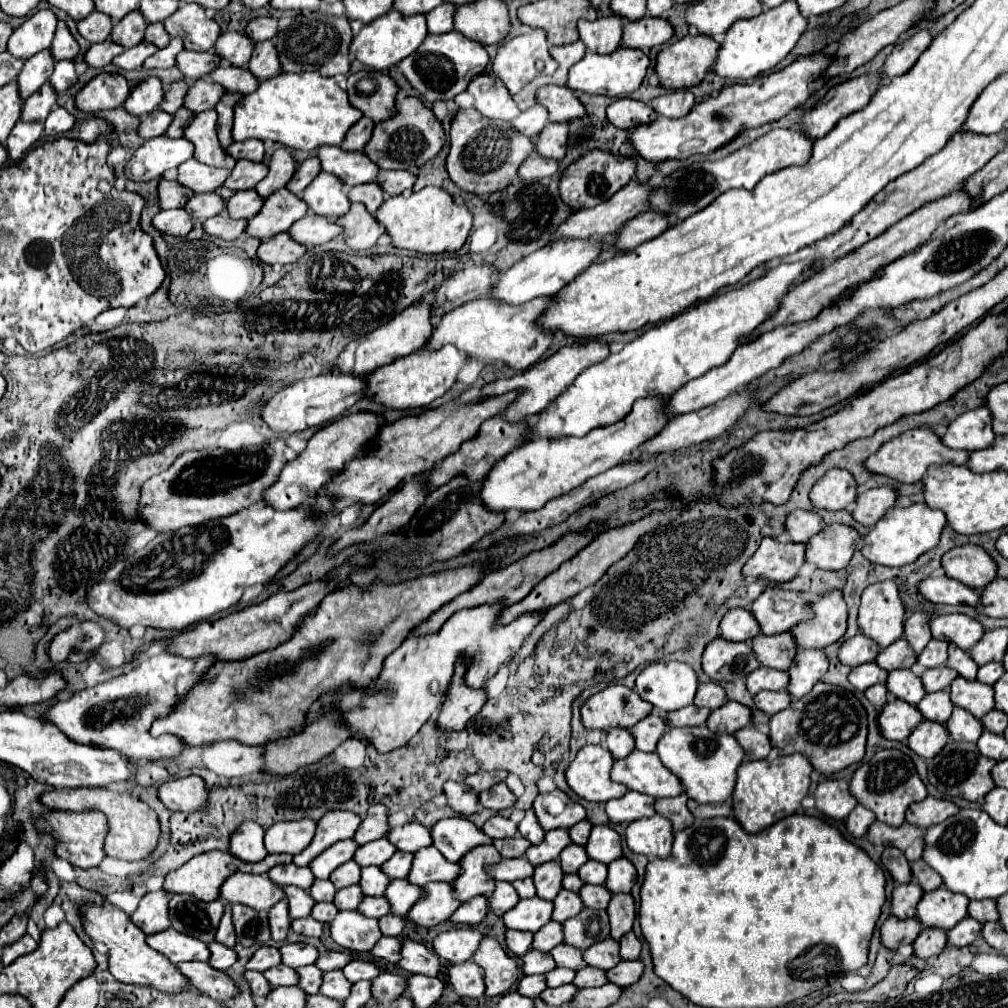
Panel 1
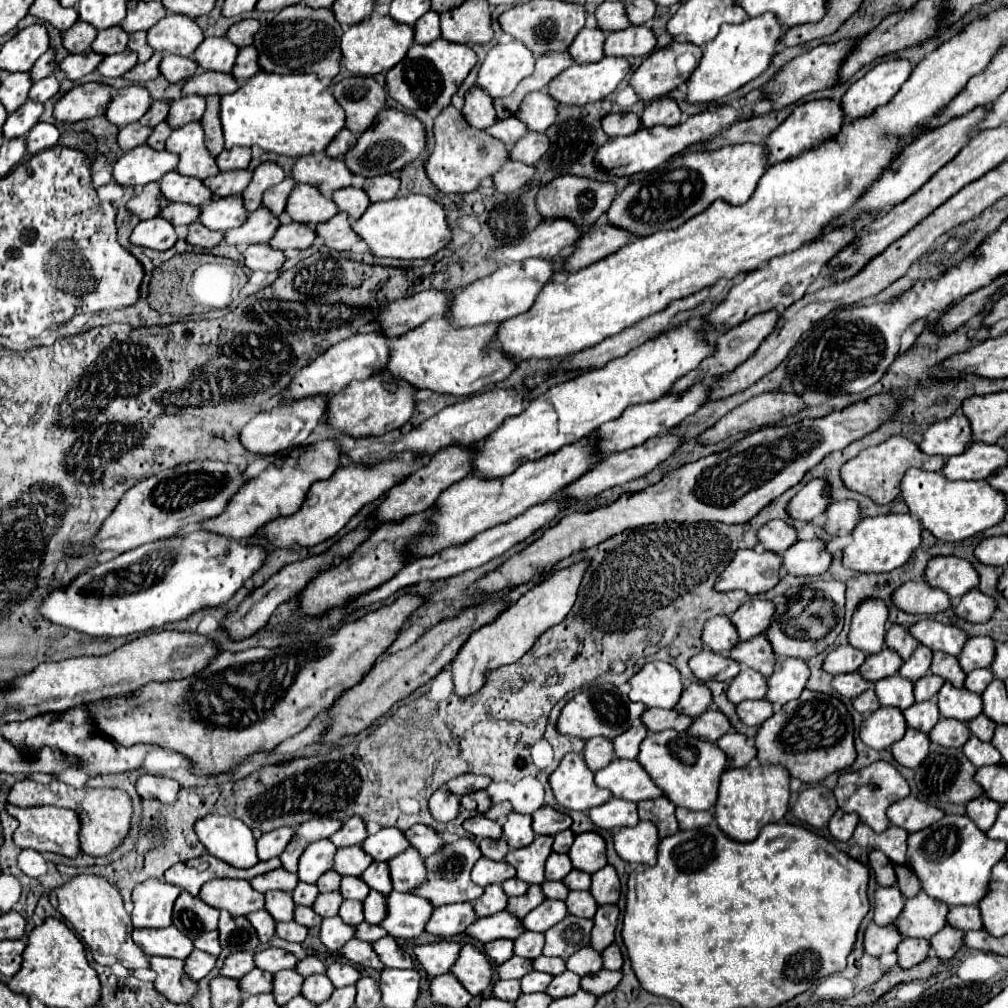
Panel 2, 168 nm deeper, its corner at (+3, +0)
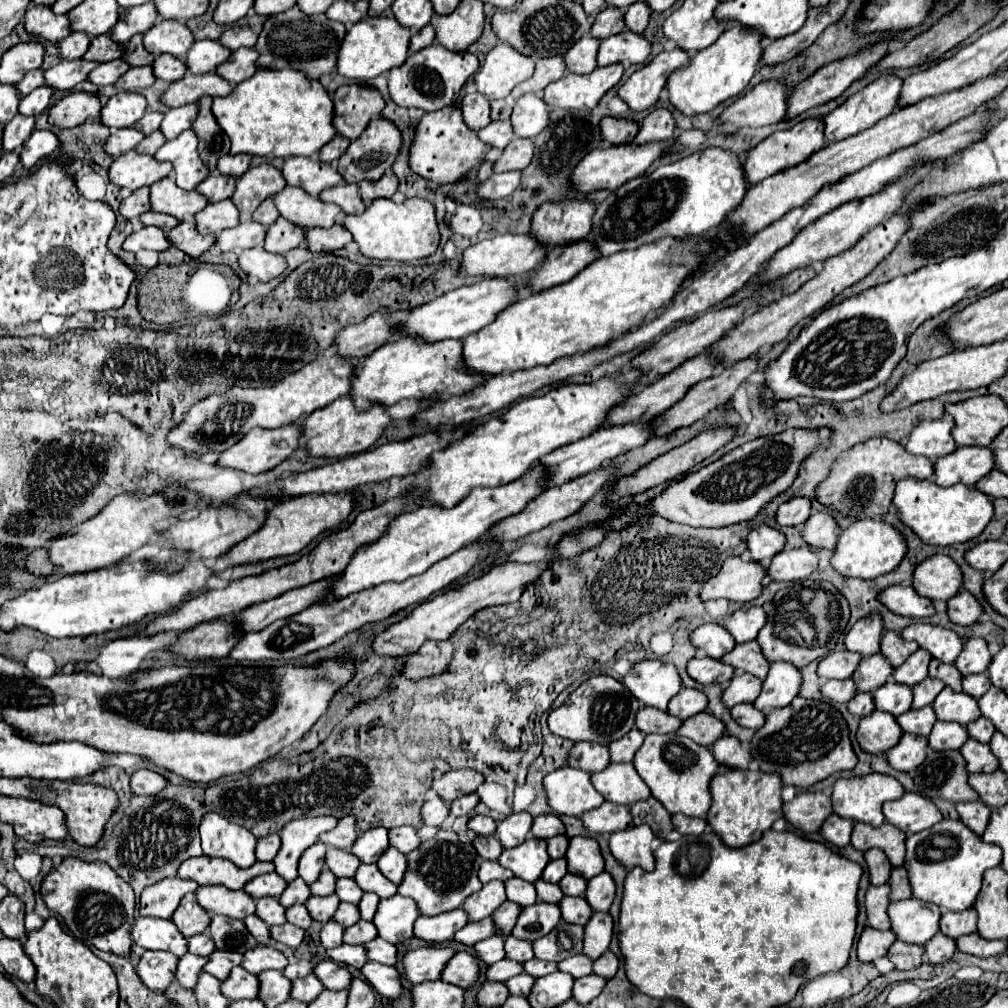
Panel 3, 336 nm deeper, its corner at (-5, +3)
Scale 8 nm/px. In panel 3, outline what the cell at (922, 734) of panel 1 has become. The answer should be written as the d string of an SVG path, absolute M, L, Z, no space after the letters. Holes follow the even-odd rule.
M903 734L899 744L887 750L887 760L895 770L903 772L915 772L923 760L925 760L925 750L927 750L927 738L925 736L909 736Z

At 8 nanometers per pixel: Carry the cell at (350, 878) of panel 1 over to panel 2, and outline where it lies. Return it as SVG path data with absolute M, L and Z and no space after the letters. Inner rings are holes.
M329 869L317 879L315 885L317 885L319 893L327 893L327 891L339 891L339 881L341 881L341 877L333 869Z

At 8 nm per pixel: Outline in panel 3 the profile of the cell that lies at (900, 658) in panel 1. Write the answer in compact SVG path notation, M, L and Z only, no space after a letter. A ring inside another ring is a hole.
M875 654L875 656L863 658L851 678L855 680L859 692L873 692L891 678L893 670L895 668L889 666L889 662L885 662L881 654Z

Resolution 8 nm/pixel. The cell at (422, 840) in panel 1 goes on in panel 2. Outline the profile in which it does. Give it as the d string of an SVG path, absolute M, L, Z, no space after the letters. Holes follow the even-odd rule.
M395 827L379 829L361 843L361 849L371 855L373 861L389 861L393 855L397 855L397 851L405 851L407 847L409 843L405 843L403 831Z

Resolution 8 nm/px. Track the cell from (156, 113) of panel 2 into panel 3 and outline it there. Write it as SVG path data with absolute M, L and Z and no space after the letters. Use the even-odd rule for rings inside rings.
M145 112L145 116L135 124L135 128L145 134L151 134L151 132L159 130L161 120L163 120L163 112Z

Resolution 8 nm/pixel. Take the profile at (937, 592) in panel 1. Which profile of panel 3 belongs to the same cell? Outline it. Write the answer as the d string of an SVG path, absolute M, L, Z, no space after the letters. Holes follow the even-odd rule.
M889 586L881 592L879 600L895 614L909 616L909 618L929 618L935 614L933 600L923 598L915 592L913 586Z

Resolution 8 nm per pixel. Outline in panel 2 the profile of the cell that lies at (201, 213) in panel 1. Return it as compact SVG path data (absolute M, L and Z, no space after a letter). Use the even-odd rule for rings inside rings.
M169 203L169 205L163 207L159 213L161 213L161 215L157 215L157 217L163 217L163 219L167 219L173 227L179 227L179 225L191 223L191 221L199 215L199 209L193 207L193 205L185 205L185 203Z

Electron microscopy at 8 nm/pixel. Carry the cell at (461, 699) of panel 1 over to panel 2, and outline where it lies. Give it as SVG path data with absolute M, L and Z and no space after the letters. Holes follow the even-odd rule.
M585 561L573 567L567 567L563 571L557 571L555 575L549 575L545 583L527 591L517 603L505 609L493 623L477 629L469 637L469 641L463 645L459 655L453 659L455 693L465 697L479 691L483 687L483 677L487 671L519 661L531 649L537 635L561 623L577 599L577 589L579 589L583 571L585 571Z

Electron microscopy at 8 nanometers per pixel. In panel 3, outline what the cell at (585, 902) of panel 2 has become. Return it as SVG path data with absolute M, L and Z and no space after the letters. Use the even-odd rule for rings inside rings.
M567 896L559 902L559 906L561 906L563 920L567 920L571 924L585 926L589 922L589 916L593 914L593 910L589 908L589 902L583 896L579 896L579 898L569 898Z

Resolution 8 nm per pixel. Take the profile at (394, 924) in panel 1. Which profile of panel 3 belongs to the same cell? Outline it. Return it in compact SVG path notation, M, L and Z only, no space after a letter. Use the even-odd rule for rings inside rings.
M359 920L357 924L353 924L345 930L343 942L345 944L365 944L373 938L377 938L377 926L367 922L367 920Z

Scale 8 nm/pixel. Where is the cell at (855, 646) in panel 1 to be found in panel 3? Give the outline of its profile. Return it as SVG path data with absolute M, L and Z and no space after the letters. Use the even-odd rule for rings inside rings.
M841 650L841 652L831 652L827 654L817 668L817 674L821 680L829 680L829 678L851 678L851 674L855 672L857 664L863 660L863 656L857 656L855 652L849 650Z

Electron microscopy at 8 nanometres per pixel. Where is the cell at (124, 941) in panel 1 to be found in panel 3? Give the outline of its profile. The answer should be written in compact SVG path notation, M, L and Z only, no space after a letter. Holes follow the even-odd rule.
M65 858L63 864L45 876L41 896L49 910L61 914L69 932L87 946L95 946L117 956L131 954L131 928L135 912L133 888L113 872L105 862L81 862Z

